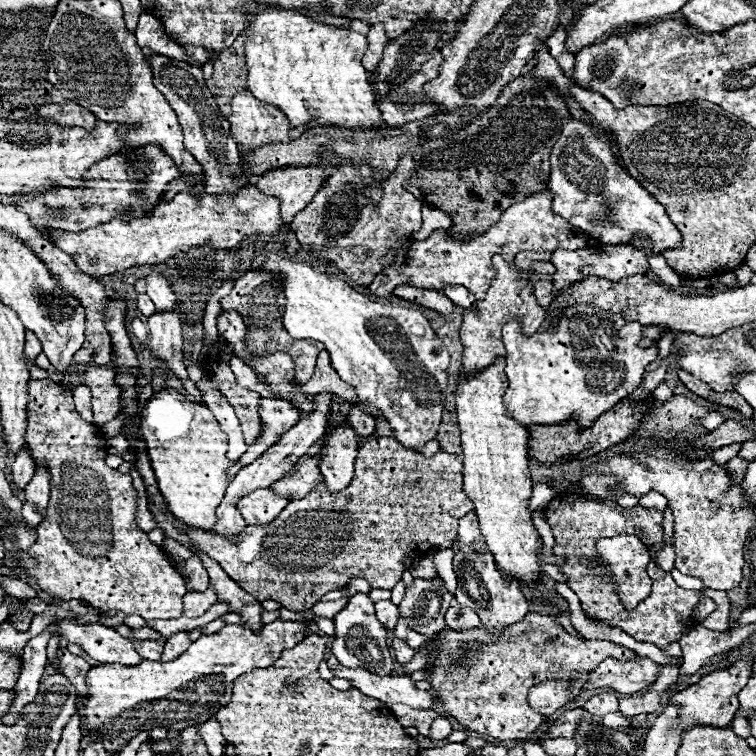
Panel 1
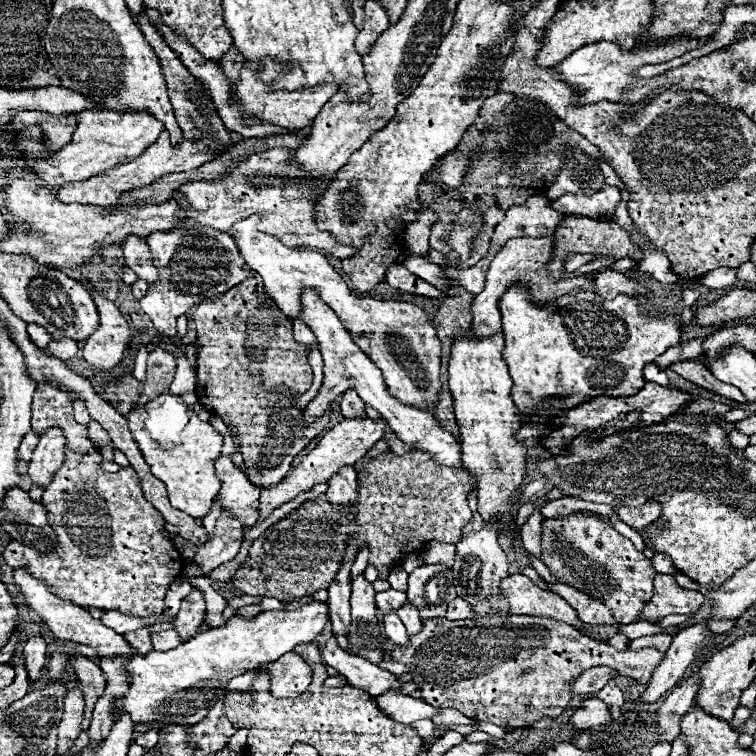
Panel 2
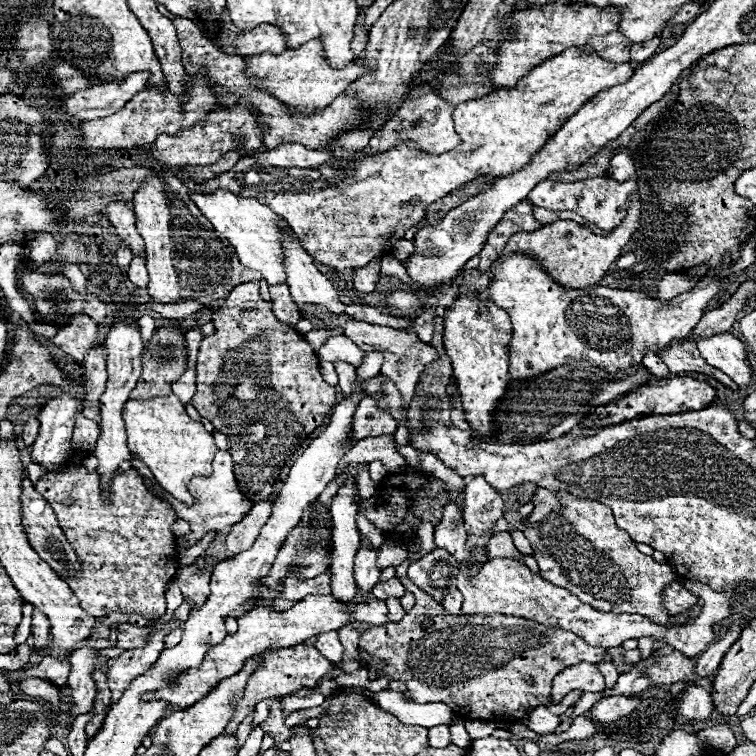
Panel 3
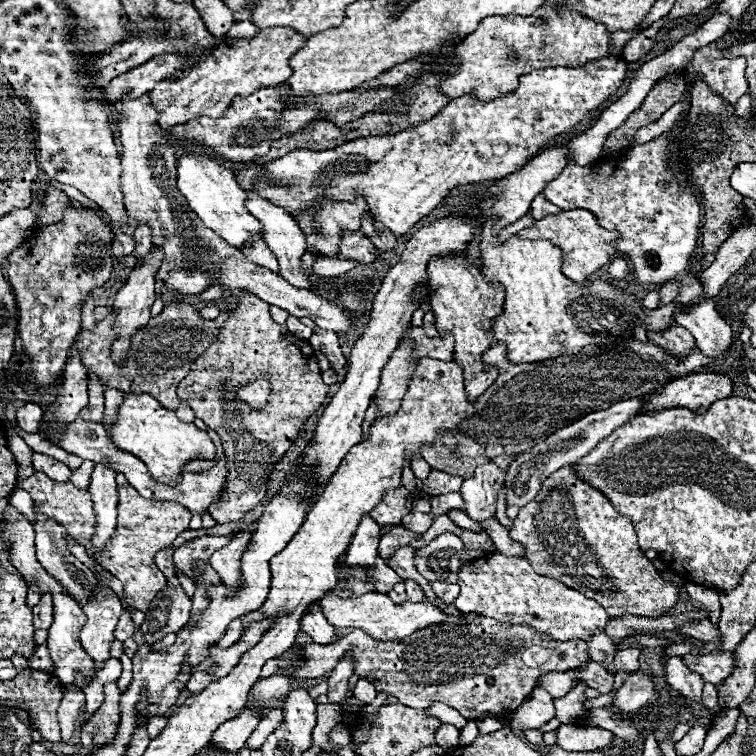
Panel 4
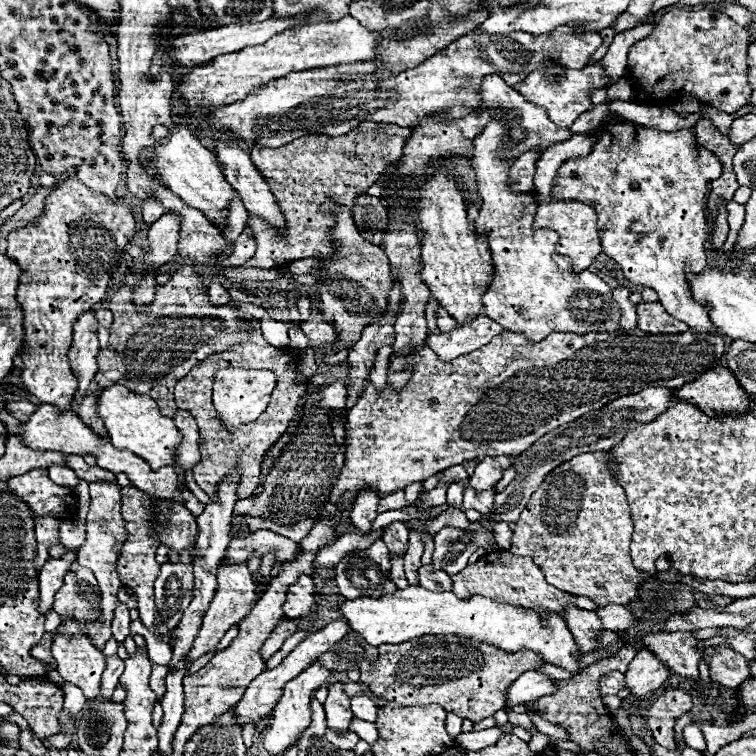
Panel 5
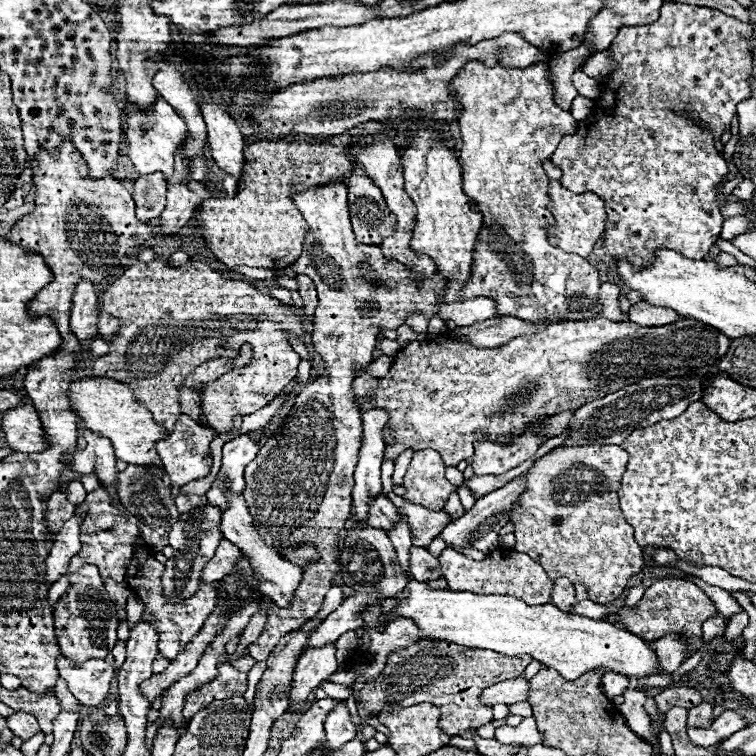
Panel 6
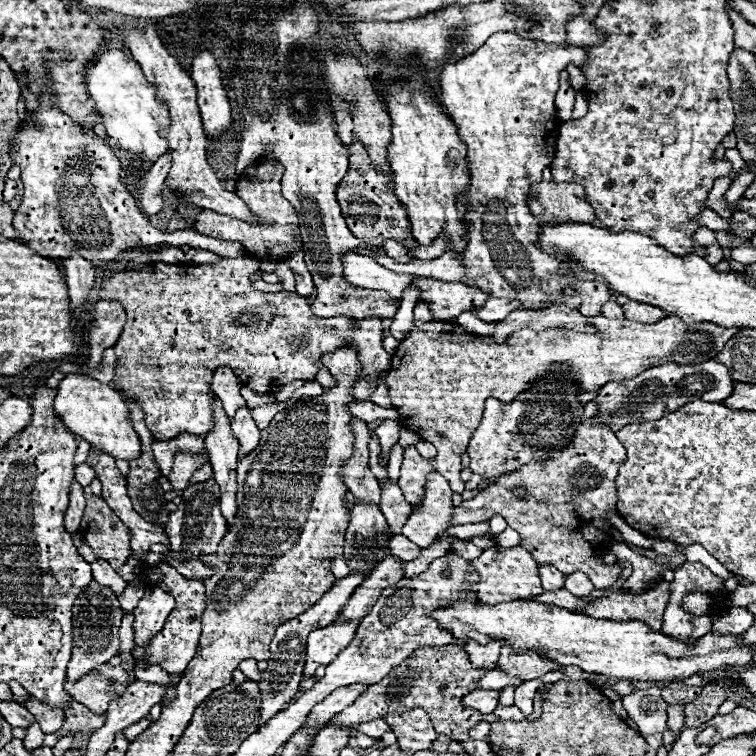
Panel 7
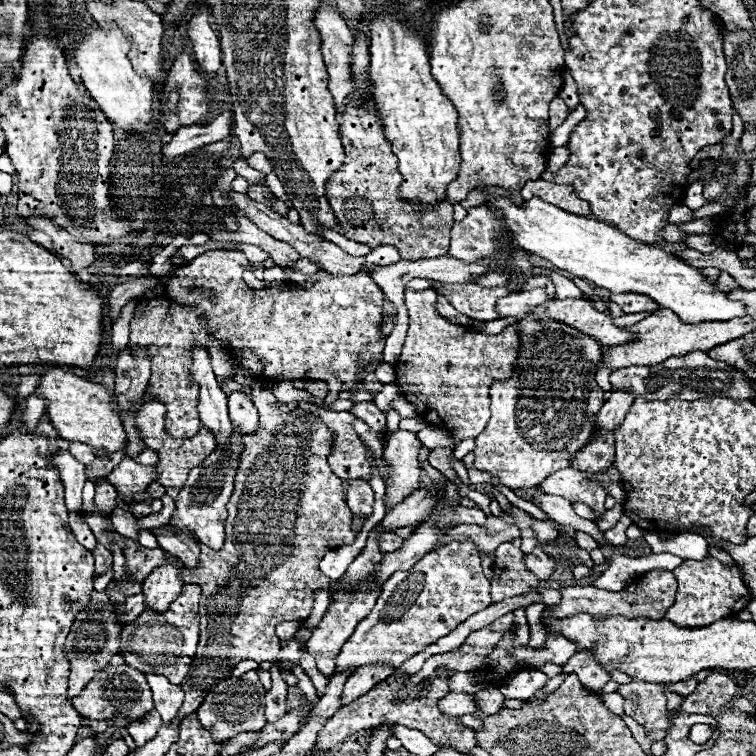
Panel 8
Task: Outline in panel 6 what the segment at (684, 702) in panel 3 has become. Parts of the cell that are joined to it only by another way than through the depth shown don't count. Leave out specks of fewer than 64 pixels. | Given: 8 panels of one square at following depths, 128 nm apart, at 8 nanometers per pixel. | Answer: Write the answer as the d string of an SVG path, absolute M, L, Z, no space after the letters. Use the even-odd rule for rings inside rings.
M658 580L644 592L636 608L622 606L616 614L610 616L610 620L638 634L640 638L646 638L648 642L654 642L670 632L686 634L690 636L692 642L690 646L690 656L692 656L702 644L702 622L712 618L714 614L716 614L716 604L696 584L686 580Z

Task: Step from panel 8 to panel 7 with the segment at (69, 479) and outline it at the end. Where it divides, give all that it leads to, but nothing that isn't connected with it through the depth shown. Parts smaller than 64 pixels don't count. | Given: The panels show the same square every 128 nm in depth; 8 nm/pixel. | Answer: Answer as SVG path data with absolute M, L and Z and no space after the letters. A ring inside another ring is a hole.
M72 480L72 486L70 486L70 504L68 504L68 510L64 514L64 524L66 524L66 530L70 534L74 534L80 526L80 518L82 518L82 512L84 512L84 496L82 496L82 486Z

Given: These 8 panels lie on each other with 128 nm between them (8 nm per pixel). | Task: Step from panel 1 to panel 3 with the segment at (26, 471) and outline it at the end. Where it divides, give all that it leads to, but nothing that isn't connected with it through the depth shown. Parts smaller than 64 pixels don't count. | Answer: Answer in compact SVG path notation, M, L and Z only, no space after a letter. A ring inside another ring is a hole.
M28 416L28 420L24 422L24 426L22 426L22 438L24 438L24 444L26 446L32 446L32 442L34 442L34 438L38 436L38 420L36 420L36 416Z

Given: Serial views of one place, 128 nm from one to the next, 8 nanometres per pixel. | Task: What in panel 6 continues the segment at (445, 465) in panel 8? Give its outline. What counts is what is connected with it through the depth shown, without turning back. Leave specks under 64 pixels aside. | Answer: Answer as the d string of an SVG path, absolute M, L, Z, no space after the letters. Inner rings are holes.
M594 318L586 322L564 320L550 324L542 332L518 336L496 348L476 348L466 342L450 340L448 334L438 334L424 344L412 340L400 348L390 372L382 380L372 378L370 374L360 374L354 380L354 396L360 410L382 408L390 414L388 426L396 432L396 444L386 448L386 458L394 460L406 448L434 448L440 452L446 466L458 466L458 462L472 458L476 440L486 438L492 442L510 442L514 434L526 430L528 424L534 422L540 414L552 416L570 408L580 408L588 400L600 398L626 384L650 376L714 374L728 346L730 338L726 338L726 334L702 322L690 322L688 318L658 328L644 328L632 322L614 322L608 318ZM372 388L376 390L374 400L366 402L364 398Z

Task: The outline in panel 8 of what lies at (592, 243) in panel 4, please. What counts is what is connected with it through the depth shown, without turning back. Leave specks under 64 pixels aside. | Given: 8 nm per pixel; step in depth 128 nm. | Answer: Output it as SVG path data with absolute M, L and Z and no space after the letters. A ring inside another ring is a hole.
M530 180L524 184L520 194L522 198L540 196L544 202L550 202L572 214L582 214L582 216L590 214L590 204L586 200L580 200L574 188L568 184L554 184L548 180Z

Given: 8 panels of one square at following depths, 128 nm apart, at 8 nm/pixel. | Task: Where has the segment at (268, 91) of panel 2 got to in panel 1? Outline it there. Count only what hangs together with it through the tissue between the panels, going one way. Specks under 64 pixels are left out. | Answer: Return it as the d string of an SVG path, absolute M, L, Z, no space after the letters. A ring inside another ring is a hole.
M240 90L232 98L232 114L228 116L228 122L232 126L232 136L238 144L238 148L242 148L244 152L252 150L252 148L258 148L262 144L270 144L270 142L290 142L292 138L298 138L302 134L302 130L308 130L308 126L290 128L290 124L286 122L286 116L282 114L282 110L254 98L250 94L250 90Z

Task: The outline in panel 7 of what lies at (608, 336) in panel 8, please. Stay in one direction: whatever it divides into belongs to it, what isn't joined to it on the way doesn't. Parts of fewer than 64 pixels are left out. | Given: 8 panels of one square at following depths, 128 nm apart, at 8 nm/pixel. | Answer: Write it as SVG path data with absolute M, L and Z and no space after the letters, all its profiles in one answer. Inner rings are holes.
M554 304L542 310L514 310L502 322L498 322L492 338L496 342L506 340L512 332L522 328L534 328L534 332L542 332L546 328L566 328L578 332L596 332L594 326L586 322L588 318L582 316L576 308L566 304Z

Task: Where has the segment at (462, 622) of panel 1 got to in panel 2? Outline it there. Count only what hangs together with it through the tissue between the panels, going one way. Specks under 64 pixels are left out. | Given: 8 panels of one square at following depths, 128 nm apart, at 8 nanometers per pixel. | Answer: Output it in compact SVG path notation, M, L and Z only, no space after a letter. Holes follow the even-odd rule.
M454 598L450 604L448 604L448 610L446 610L446 618L448 620L468 620L468 618L476 618L476 614L472 612L470 604L462 598Z

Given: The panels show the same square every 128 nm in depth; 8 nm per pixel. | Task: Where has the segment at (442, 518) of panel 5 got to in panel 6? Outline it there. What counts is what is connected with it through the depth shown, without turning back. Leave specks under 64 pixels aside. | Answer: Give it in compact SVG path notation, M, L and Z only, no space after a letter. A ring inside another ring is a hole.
M456 491L450 494L443 510L452 516L453 521L465 514L465 510Z

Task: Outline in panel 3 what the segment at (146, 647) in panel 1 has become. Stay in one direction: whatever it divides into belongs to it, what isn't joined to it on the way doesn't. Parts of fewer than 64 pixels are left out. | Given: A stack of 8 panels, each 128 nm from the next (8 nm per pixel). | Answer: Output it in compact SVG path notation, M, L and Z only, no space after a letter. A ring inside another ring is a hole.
M170 581L168 583L167 590L165 592L165 599L167 603L166 614L162 616L161 619L167 622L172 619L174 611L183 602L180 588L174 581ZM120 624L118 626L118 646L128 650L134 646L142 646L144 642L148 642L148 630L146 628L138 628L132 624Z

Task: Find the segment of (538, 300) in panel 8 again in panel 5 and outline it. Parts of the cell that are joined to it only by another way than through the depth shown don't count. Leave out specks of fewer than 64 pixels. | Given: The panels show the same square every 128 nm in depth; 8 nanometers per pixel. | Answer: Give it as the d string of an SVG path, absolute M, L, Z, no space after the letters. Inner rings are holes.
M438 308L438 328L440 332L446 332L446 330L452 330L454 326L458 326L460 322L456 322L456 318L452 318L444 308Z

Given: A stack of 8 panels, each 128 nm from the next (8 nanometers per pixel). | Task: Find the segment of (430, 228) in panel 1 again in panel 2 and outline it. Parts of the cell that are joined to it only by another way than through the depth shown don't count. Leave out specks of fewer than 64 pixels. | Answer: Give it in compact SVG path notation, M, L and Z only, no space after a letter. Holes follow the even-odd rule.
M424 210L418 214L418 220L416 222L410 222L406 226L406 232L404 232L404 242L406 246L418 254L418 256L426 256L428 250L430 250L430 244L428 244L428 236L430 236L430 226L438 220L438 216L432 212L432 210Z

